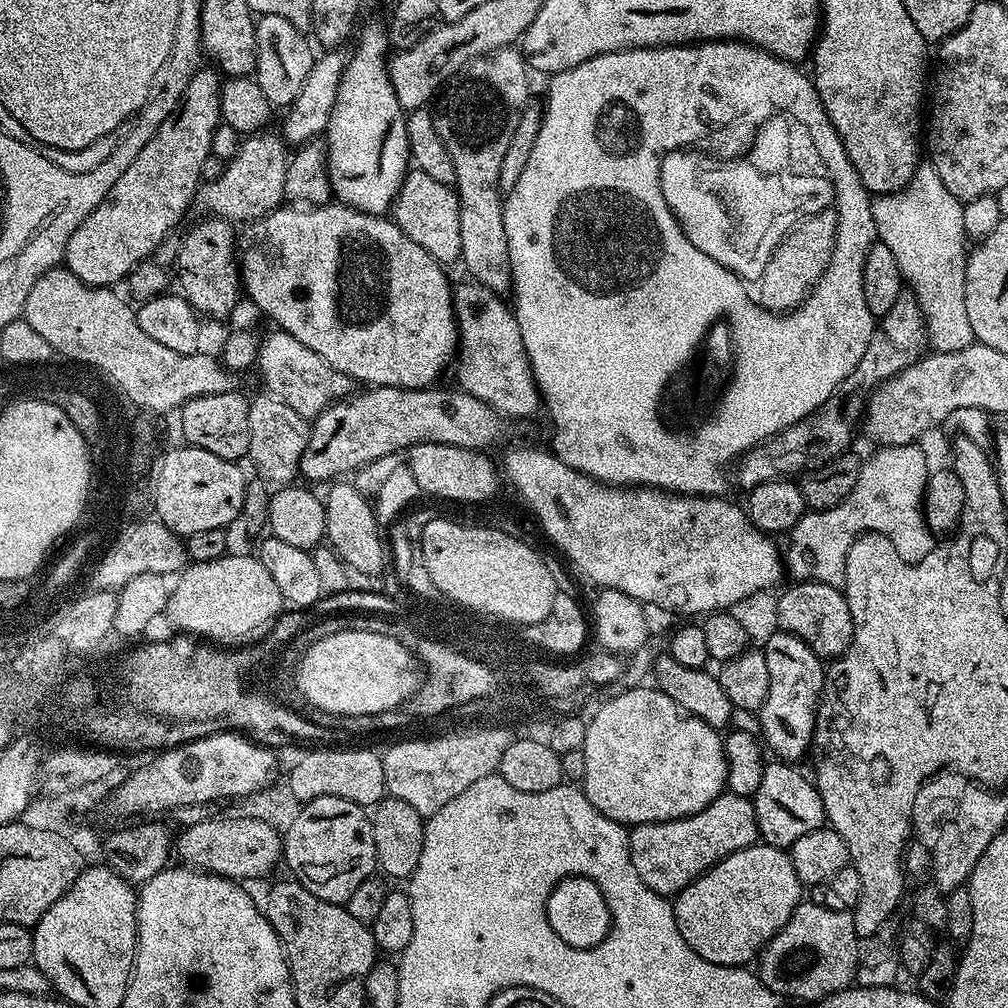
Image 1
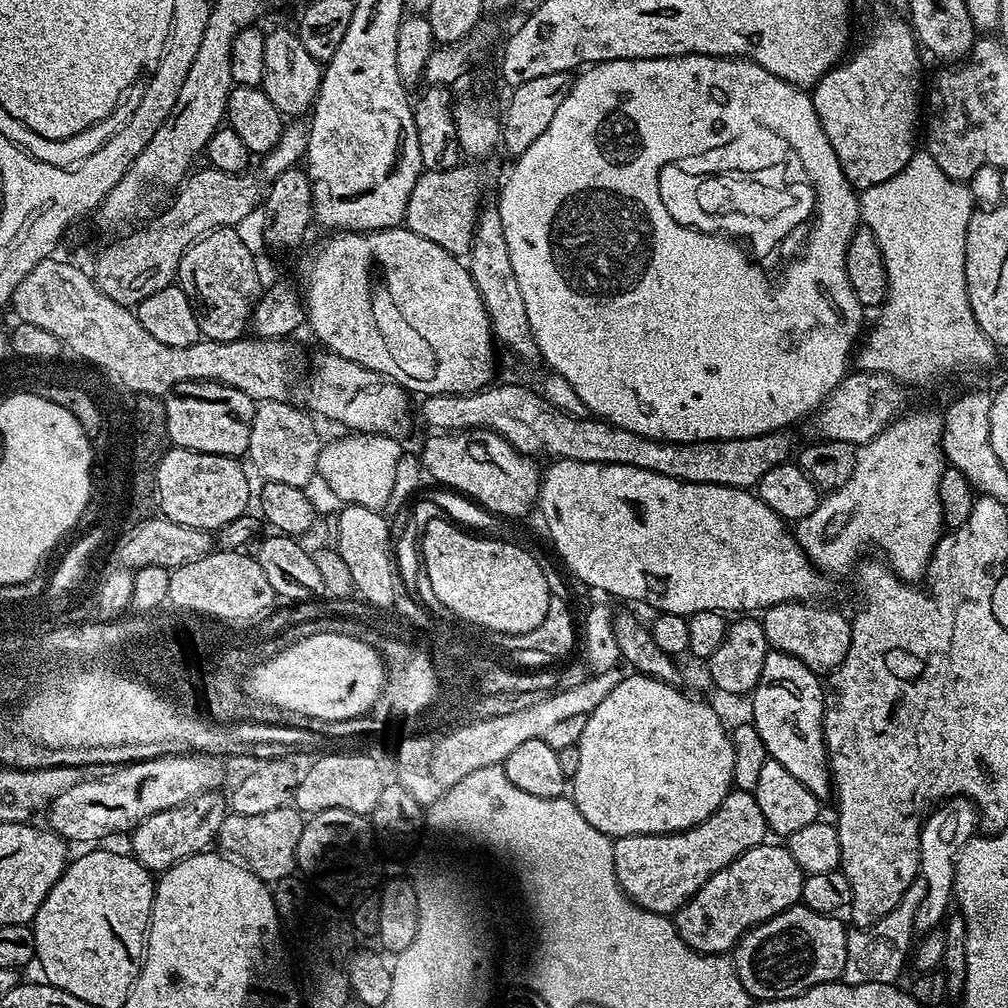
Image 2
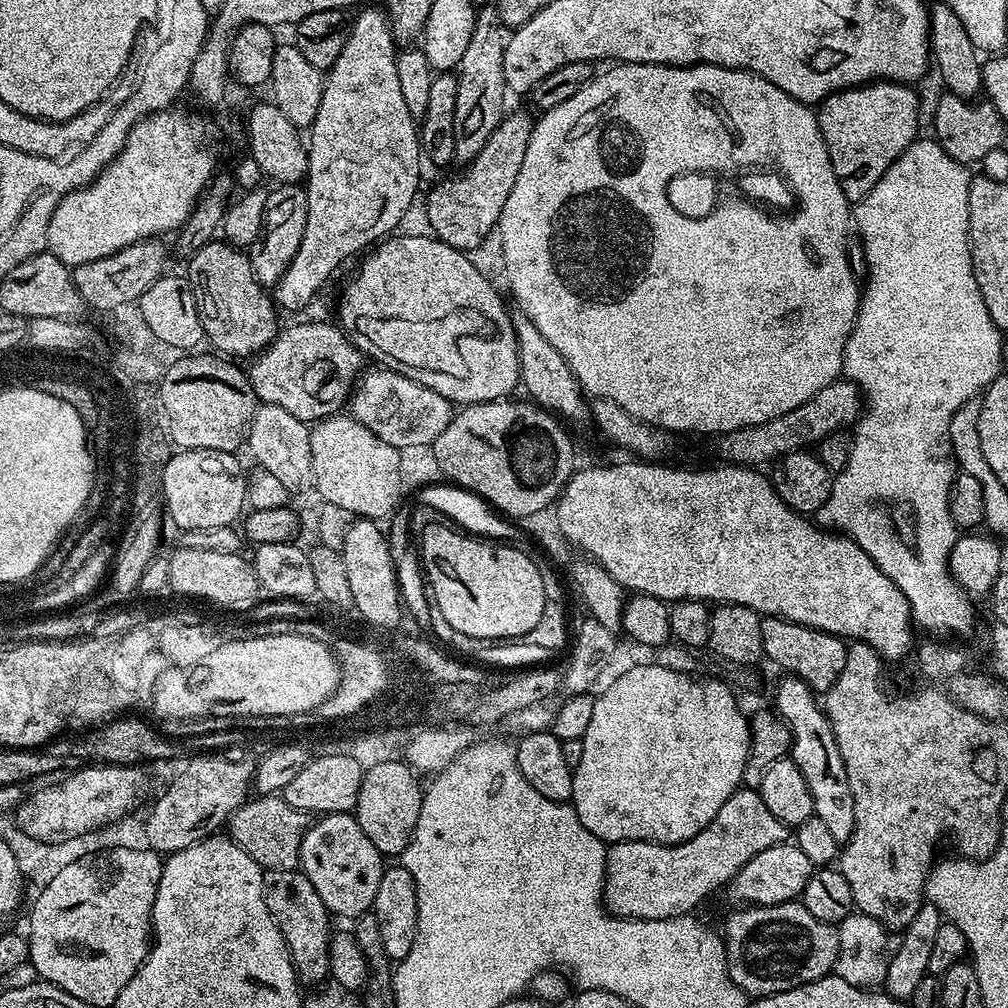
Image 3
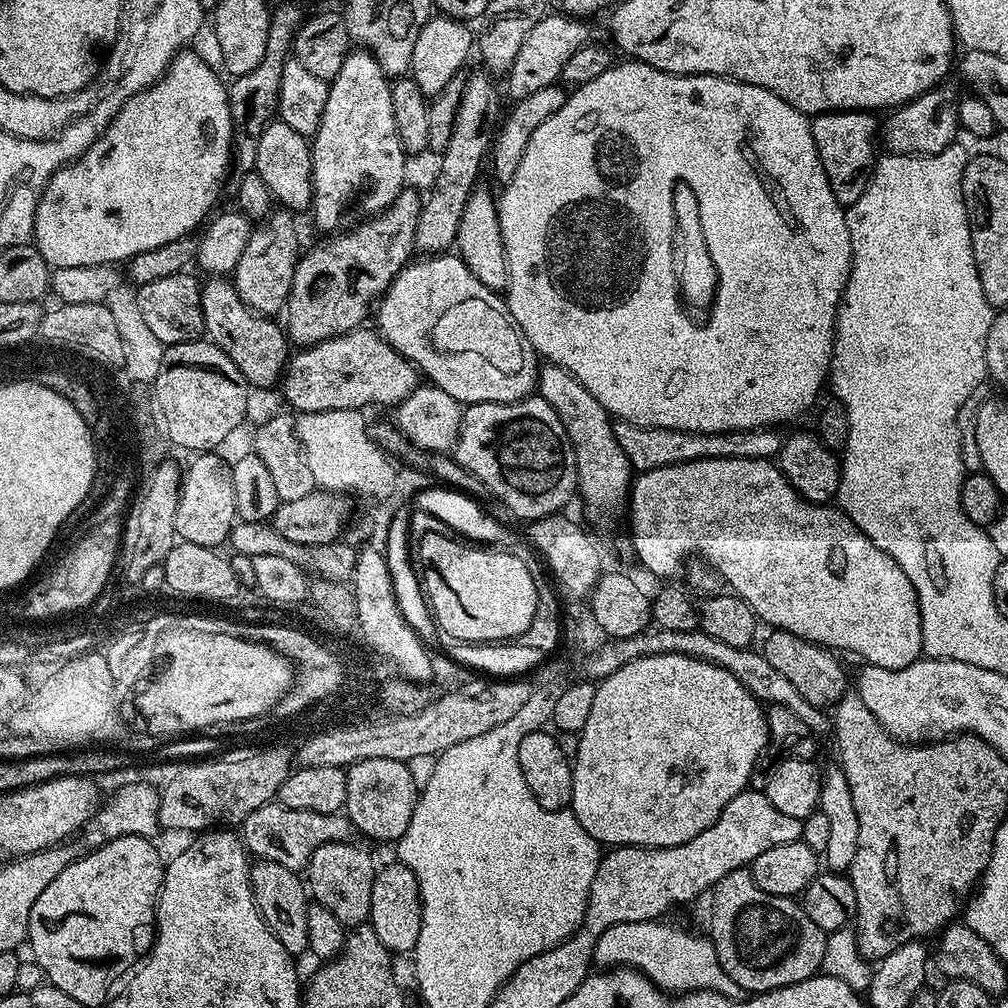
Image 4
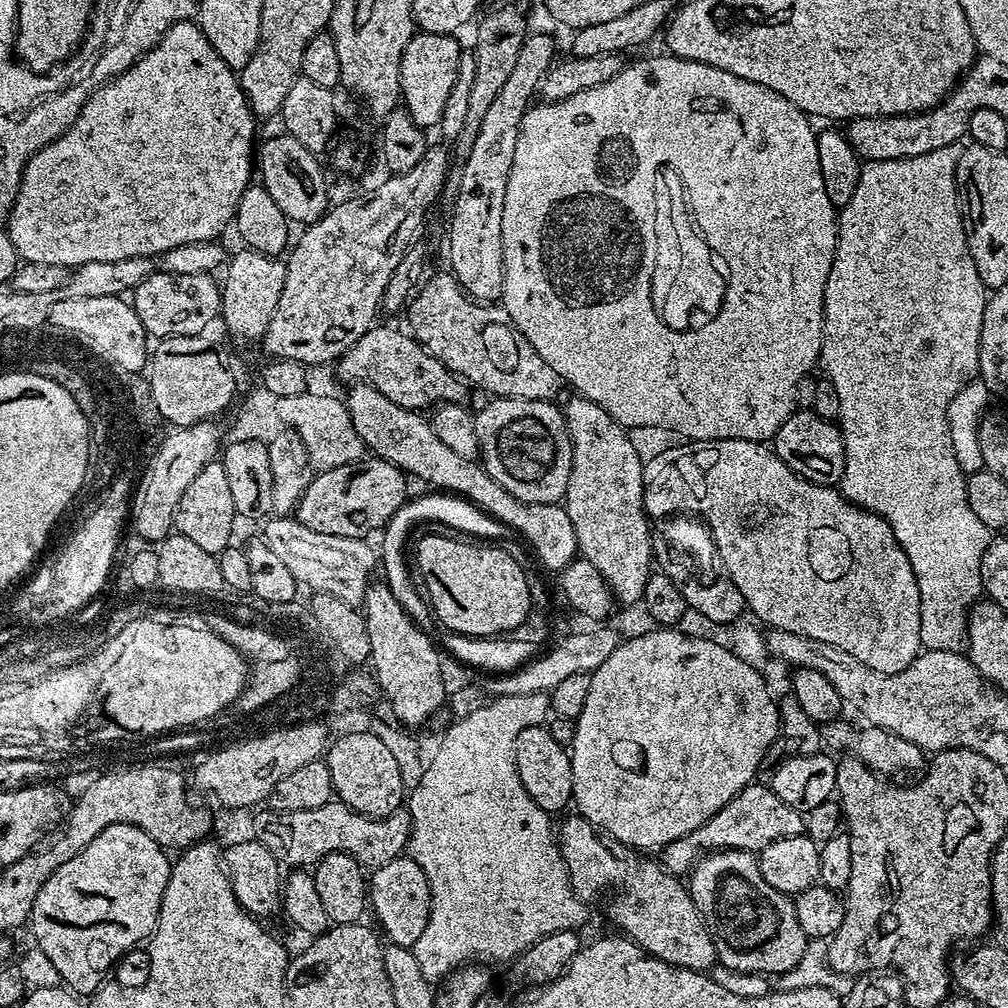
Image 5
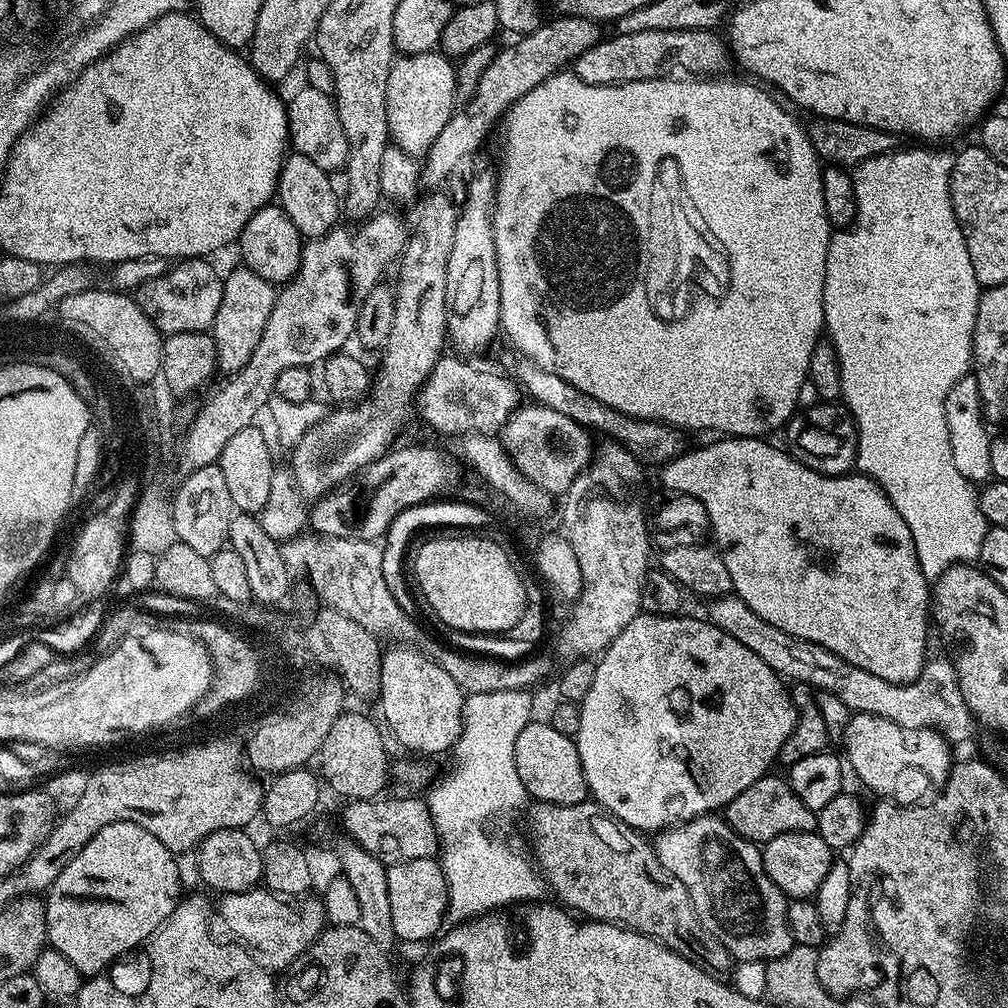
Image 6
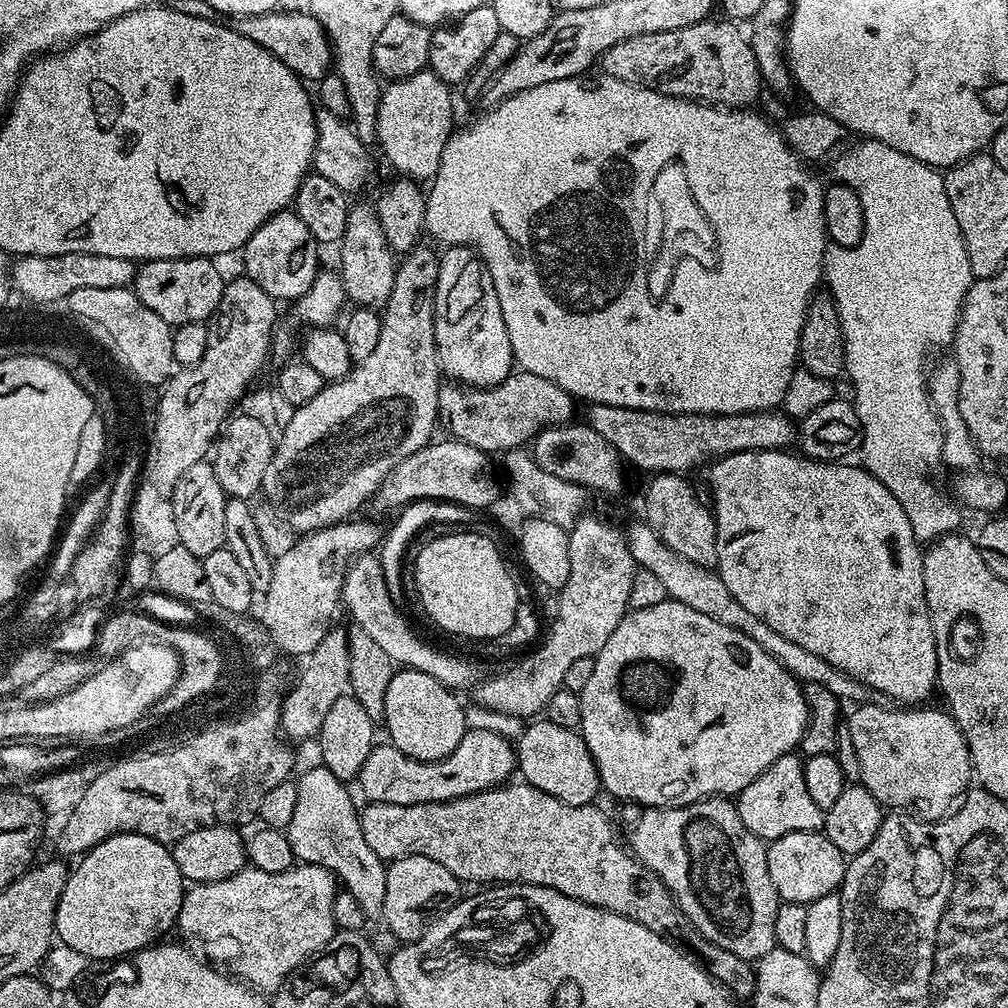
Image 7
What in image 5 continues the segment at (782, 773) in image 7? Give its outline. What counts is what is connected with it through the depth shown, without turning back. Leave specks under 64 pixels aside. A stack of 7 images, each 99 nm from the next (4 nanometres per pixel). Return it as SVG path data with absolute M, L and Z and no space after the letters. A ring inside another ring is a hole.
M753 782L746 785L714 818L710 818L698 830L689 836L678 838L662 849L662 863L669 872L677 874L691 873L697 860L705 855L706 850L723 850L737 848L743 852L758 854L770 842L778 842L782 838L794 838L805 835L805 813L794 806L786 806L778 794L767 783Z

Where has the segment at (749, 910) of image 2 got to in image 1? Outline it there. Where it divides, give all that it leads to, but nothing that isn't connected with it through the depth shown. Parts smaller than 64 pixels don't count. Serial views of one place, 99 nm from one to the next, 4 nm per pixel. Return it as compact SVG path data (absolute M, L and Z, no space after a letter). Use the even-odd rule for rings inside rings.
M757 842L722 858L722 862L706 869L697 880L691 880L682 891L676 893L672 909L678 930L682 930L682 938L686 938L690 950L694 950L706 962L739 968L751 965L751 960L753 963L759 957L774 934L786 926L794 910L802 903L800 891L802 885L798 874L794 874L791 855L785 849Z

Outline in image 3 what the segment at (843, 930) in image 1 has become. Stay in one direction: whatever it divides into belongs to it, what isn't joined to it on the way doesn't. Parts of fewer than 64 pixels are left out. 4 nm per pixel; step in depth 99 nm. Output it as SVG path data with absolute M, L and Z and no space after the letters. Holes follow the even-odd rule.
M789 902L787 904L765 904L763 906L748 906L743 910L736 910L740 912L732 912L728 916L728 921L725 922L724 928L722 927L722 935L724 937L724 949L726 950L726 958L728 959L728 973L730 974L730 978L734 978L734 982L740 985L741 988L744 989L745 992L751 994L753 997L759 998L762 996L773 996L775 992L785 992L786 990L790 990L791 988L797 988L798 986L802 986L803 984L809 984L810 982L814 982L815 980L821 980L822 977L829 975L836 967L836 959L838 958L838 934L836 933L836 928L831 924L827 924L826 922L822 922L818 918L814 918L814 914L810 914L810 910L806 910L803 906L803 903L800 902Z

